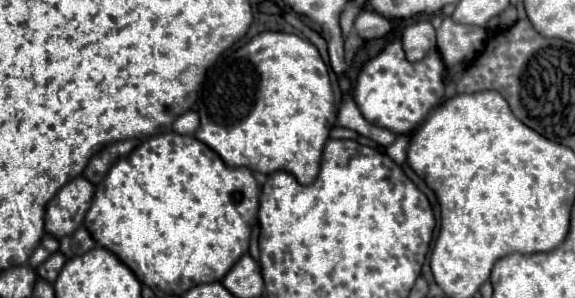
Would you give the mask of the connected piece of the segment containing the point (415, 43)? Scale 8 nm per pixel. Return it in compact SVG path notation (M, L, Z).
M415 22L403 32L403 50L409 62L423 60L435 48L435 30L429 22Z

